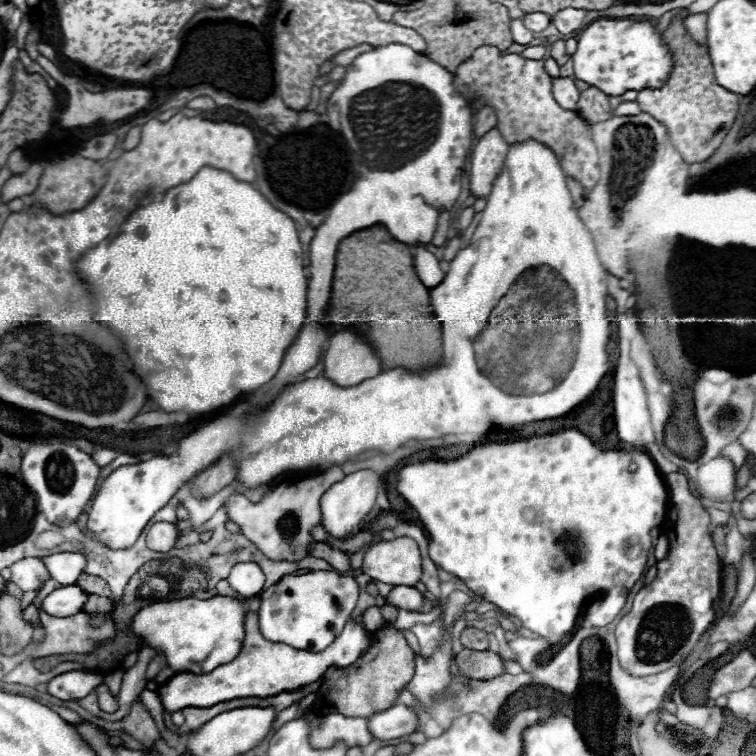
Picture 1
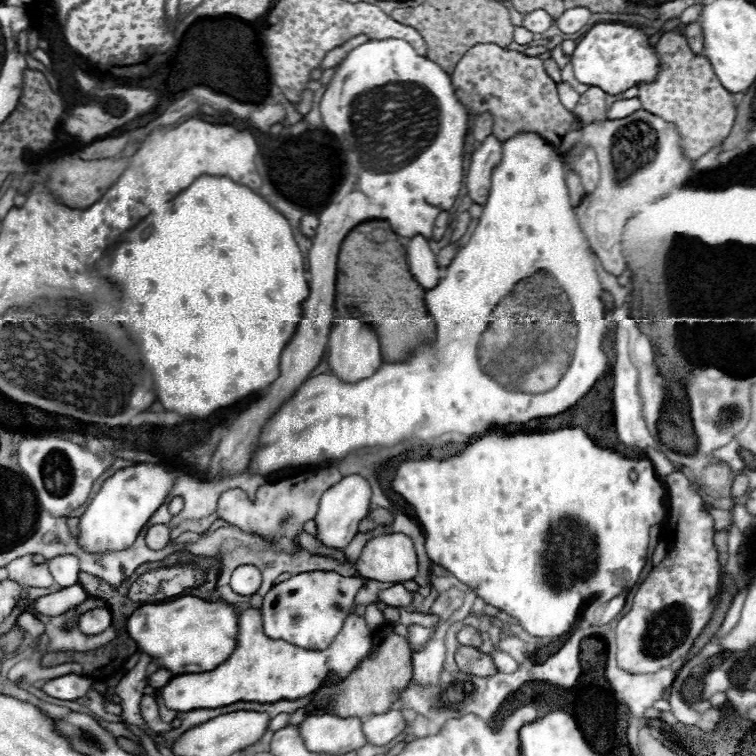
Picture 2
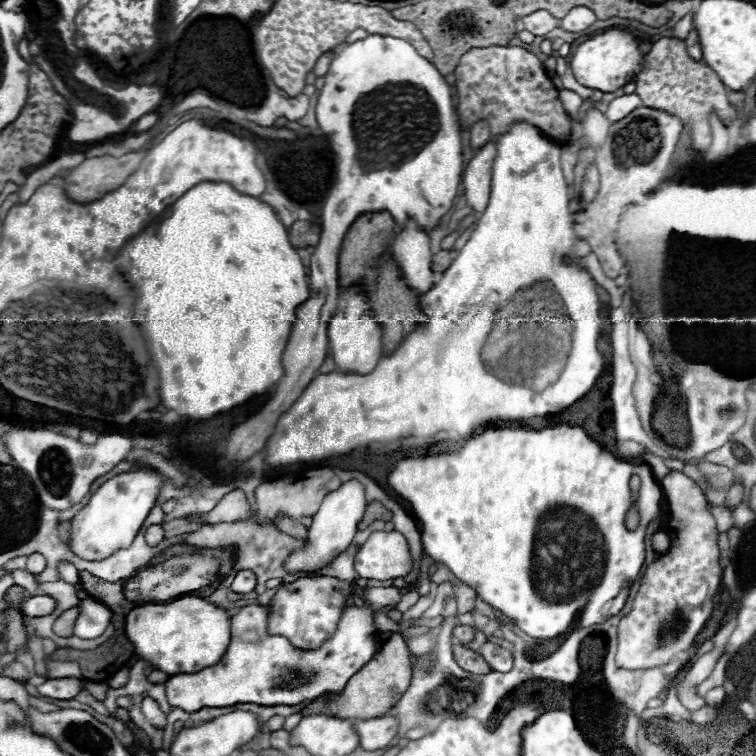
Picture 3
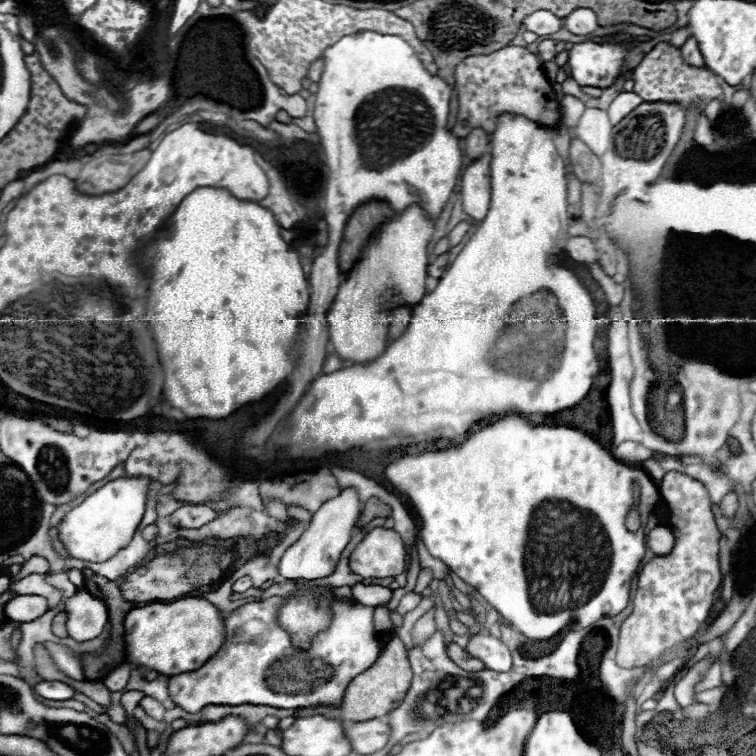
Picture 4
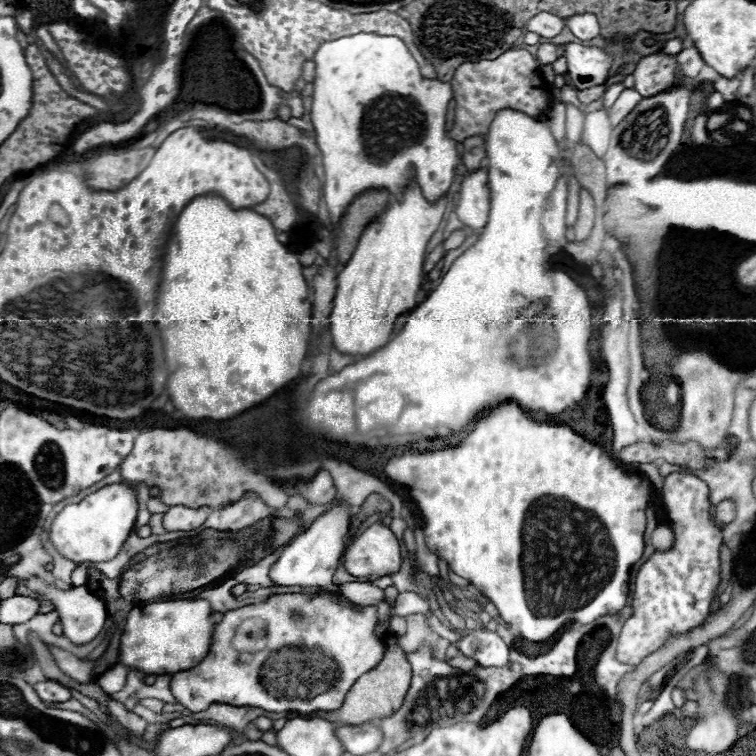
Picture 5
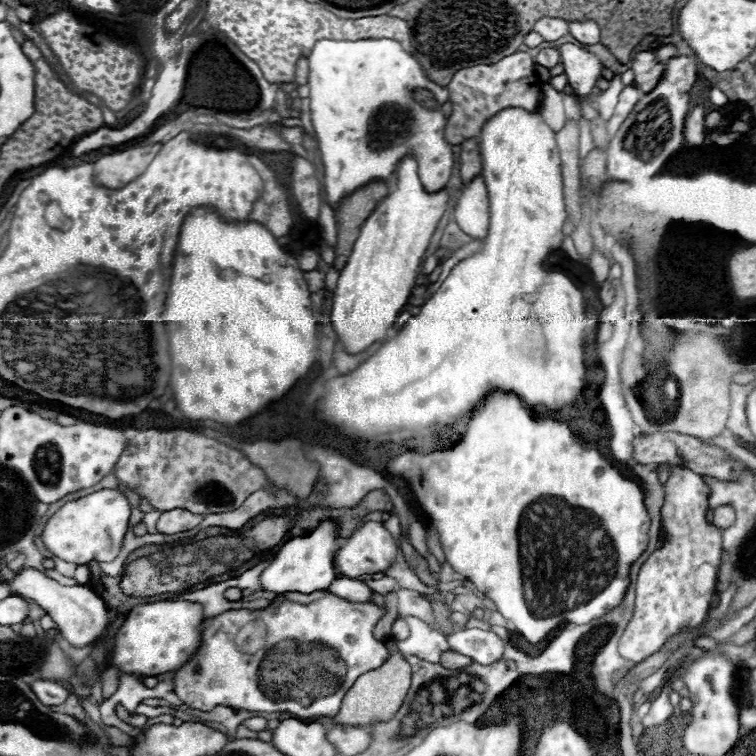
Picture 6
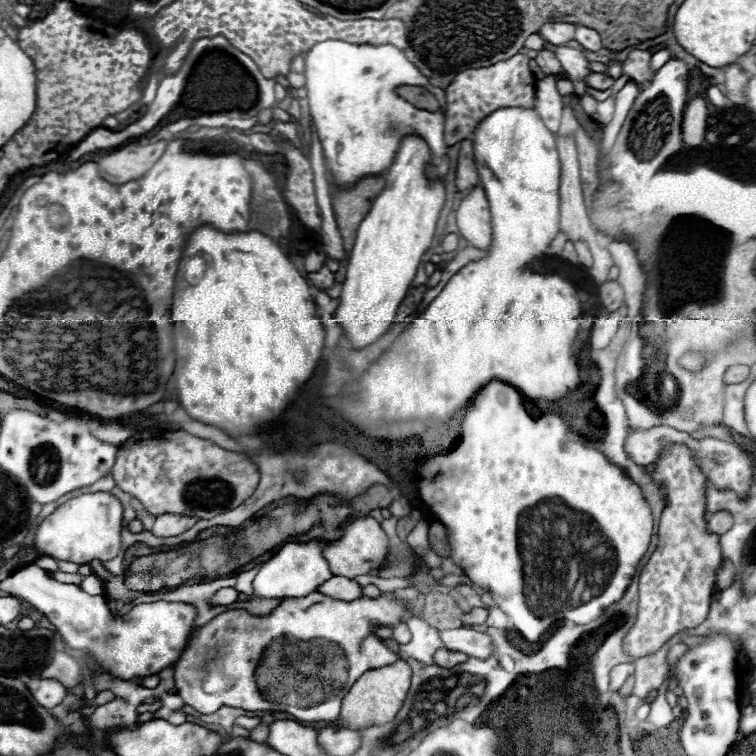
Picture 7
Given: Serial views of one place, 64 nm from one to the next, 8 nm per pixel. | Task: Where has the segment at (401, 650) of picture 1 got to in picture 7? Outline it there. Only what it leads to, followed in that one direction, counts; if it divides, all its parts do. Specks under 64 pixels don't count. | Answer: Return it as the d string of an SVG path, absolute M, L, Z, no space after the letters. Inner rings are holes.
M398 658L396 662L392 662L388 666L364 672L354 682L350 692L344 696L340 718L336 720L336 724L352 728L352 730L362 730L362 728L368 728L374 724L378 724L378 726L386 724L398 714L398 710L408 694L408 688L410 688L410 666L402 658Z

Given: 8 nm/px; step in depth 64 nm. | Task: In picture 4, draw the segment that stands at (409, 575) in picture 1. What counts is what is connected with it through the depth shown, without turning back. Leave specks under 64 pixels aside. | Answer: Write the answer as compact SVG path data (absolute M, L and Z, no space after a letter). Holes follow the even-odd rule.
M374 528L350 556L350 568L362 578L390 578L406 572L406 546L398 532Z

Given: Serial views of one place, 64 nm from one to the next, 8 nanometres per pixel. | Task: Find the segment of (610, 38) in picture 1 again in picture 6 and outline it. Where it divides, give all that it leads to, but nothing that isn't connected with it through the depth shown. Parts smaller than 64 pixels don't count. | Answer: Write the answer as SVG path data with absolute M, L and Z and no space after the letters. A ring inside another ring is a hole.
M562 44L560 60L564 62L564 74L568 78L568 84L578 96L588 94L602 78L602 60L576 44Z

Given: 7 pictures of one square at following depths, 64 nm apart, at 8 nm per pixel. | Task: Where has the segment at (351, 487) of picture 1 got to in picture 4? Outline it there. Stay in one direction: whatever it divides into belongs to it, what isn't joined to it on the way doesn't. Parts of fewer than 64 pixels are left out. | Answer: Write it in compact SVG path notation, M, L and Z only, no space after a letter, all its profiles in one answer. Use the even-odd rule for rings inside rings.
M346 488L342 490L338 496L326 500L320 510L312 516L312 522L308 524L308 528L304 530L304 534L300 536L300 540L296 544L292 544L280 564L278 564L278 570L284 578L304 578L304 580L318 580L318 578L326 578L340 554L344 552L344 548L348 546L350 538L352 538L352 532L354 532L354 526L356 522L360 520L360 512L362 512L362 502L358 498L358 492L356 488Z

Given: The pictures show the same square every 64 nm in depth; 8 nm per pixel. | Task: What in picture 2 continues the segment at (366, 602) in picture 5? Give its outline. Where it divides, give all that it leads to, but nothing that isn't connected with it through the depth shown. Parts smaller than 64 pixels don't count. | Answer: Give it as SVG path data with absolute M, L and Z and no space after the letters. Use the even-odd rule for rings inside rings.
M396 584L396 586L392 586L380 594L380 602L388 604L388 606L396 606L396 608L410 606L412 598L414 598L414 592L406 590L402 584Z

